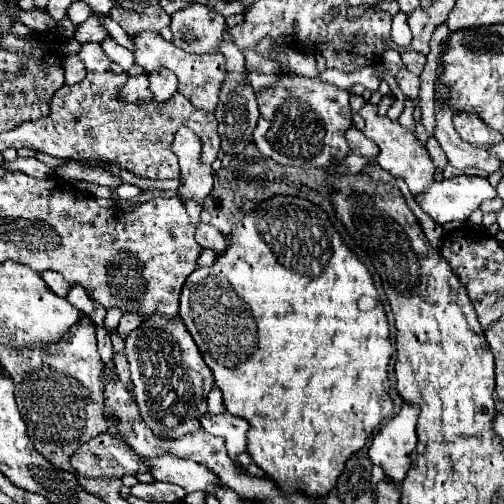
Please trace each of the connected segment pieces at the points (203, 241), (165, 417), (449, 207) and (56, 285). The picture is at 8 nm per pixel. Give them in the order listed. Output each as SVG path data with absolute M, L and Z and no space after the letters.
M201 224L201 226L197 228L195 240L197 240L203 248L211 248L211 250L215 250L217 254L225 252L225 248L229 246L229 244L227 244L227 238L223 238L223 234L221 234L217 228L209 226L209 224Z
M151 314L139 328L125 336L125 356L131 364L135 402L141 420L157 438L181 438L201 428L199 416L207 410L207 388L213 388L211 372L179 316Z
M463 174L451 180L433 182L423 192L413 196L433 222L445 224L453 220L465 222L483 200L495 198L497 190L487 182L487 178Z
M43 272L41 278L47 282L47 286L59 294L59 296L67 296L69 290L71 290L71 284L61 276L61 274L55 274L55 272Z

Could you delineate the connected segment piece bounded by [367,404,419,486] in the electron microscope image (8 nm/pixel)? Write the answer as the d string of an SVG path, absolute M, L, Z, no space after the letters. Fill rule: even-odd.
M405 404L401 412L379 430L367 452L369 460L381 466L387 480L393 482L395 486L399 486L405 480L407 470L411 466L409 456L413 454L417 444L417 434L415 434L417 416L419 410Z

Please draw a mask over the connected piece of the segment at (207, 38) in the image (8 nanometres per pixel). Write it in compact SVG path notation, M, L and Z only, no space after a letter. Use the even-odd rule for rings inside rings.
M193 2L171 14L173 44L191 44L193 52L215 52L225 30L225 18L215 10Z

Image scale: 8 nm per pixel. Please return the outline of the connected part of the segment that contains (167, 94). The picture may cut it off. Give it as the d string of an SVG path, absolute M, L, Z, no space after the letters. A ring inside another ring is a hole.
M155 70L149 74L149 90L153 92L155 100L163 102L163 100L169 100L175 90L177 90L177 76L171 72L171 70Z

